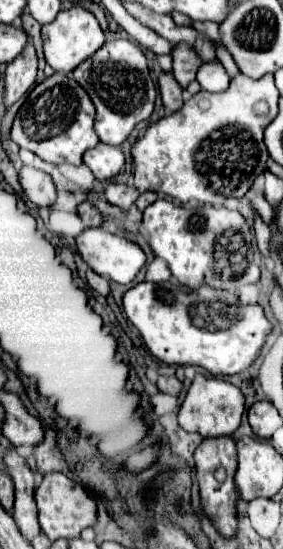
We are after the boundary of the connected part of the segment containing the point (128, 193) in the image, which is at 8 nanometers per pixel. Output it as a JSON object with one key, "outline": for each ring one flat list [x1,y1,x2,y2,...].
{"outline":[[110,182,108,188,106,188,106,192,104,192,104,196,106,196,106,200,108,200,110,204,128,210,130,206,134,206,134,202,136,202,136,198,140,196,140,192,138,192,136,188,126,186,126,184,112,184,112,182]]}

